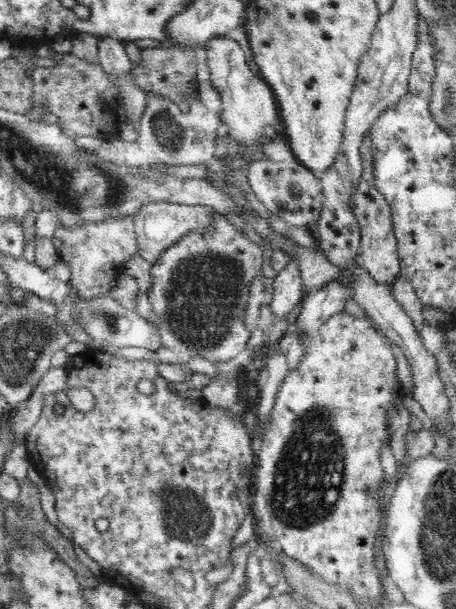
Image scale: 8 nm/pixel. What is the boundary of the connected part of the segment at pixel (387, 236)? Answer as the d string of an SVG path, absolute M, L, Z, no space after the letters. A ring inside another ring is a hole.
M361 179L357 190L351 195L351 201L354 217L359 223L362 236L359 256L361 256L363 266L378 283L393 283L393 280L399 275L401 263L399 263L397 239L393 231L393 211L387 199L375 186Z

